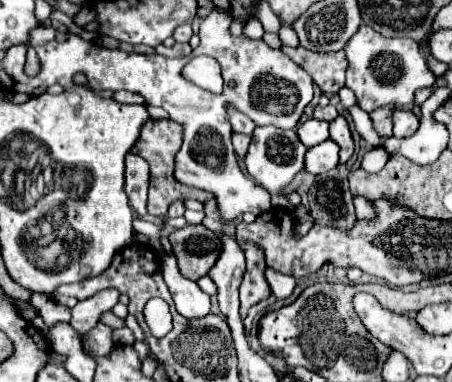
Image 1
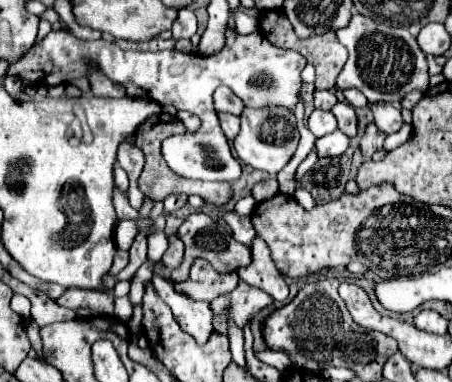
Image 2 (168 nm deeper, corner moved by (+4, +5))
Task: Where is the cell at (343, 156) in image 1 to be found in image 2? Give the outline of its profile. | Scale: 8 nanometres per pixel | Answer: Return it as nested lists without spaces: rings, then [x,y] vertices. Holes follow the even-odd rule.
[[[337,101],[337,103],[333,105],[331,113],[337,117],[339,129],[341,129],[343,133],[347,133],[349,137],[355,137],[355,135],[357,135],[357,115],[355,115],[355,109],[353,109],[349,103]]]

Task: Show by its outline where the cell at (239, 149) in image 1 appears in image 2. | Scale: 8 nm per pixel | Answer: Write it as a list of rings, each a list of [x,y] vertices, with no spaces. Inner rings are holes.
[[[217,113],[219,115],[219,121],[221,121],[221,129],[225,133],[225,137],[229,141],[235,139],[235,135],[239,133],[239,117],[231,115],[231,113]]]

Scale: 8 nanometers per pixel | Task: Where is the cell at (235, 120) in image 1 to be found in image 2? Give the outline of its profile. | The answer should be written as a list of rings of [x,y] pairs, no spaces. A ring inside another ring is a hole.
[[[220,86],[213,93],[213,101],[215,101],[217,111],[227,111],[227,113],[233,113],[233,115],[239,115],[243,111],[243,101],[239,101],[239,97],[226,86]]]

